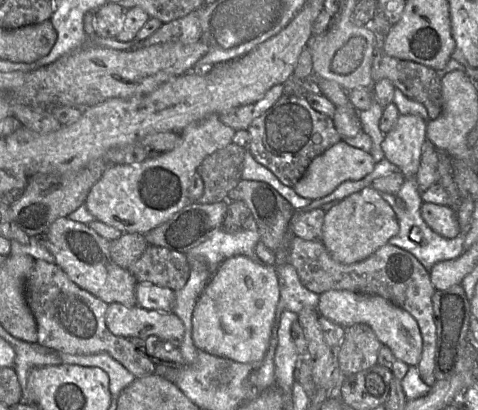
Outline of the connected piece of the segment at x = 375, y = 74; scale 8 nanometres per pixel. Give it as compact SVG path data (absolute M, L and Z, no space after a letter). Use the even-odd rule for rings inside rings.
M376 33L376 43L373 53L371 67L371 78L373 82L381 79L390 80L395 88L398 88L406 97L423 104L428 112L430 120L436 119L442 112L442 79L436 70L414 61L402 60L387 55L384 52L385 35Z

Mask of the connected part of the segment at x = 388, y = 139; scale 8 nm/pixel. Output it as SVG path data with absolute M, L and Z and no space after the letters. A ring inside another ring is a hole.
M399 114L393 128L384 135L384 158L396 165L405 178L414 177L418 171L426 128L427 121L421 116Z

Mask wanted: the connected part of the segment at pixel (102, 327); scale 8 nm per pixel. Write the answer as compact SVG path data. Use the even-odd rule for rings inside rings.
M35 259L33 268L26 278L25 298L35 317L38 332L37 343L41 346L72 355L107 353L136 378L154 374L156 365L145 354L137 350L129 339L116 336L107 328L105 318L108 304L80 288L55 262Z

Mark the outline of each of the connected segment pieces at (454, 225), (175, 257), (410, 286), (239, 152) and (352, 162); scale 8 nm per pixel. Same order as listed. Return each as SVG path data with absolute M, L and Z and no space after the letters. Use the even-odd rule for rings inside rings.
M423 202L420 212L425 223L437 234L449 239L461 234L456 212L450 206Z
M148 246L128 269L137 282L149 282L173 291L182 289L190 277L185 253L157 246Z
M291 236L288 262L296 269L303 286L318 295L329 290L348 290L361 294L378 295L410 314L417 322L422 337L422 355L416 366L422 381L428 386L435 383L434 358L436 327L433 316L434 288L429 271L408 251L386 243L366 259L343 264L332 258L321 241L304 240Z
M233 142L208 155L197 167L196 173L204 183L203 195L196 201L213 204L228 199L239 181L247 148Z
M341 140L311 161L303 176L293 186L293 190L301 197L317 200L333 192L345 181L362 179L373 171L375 163L369 152L353 147Z

